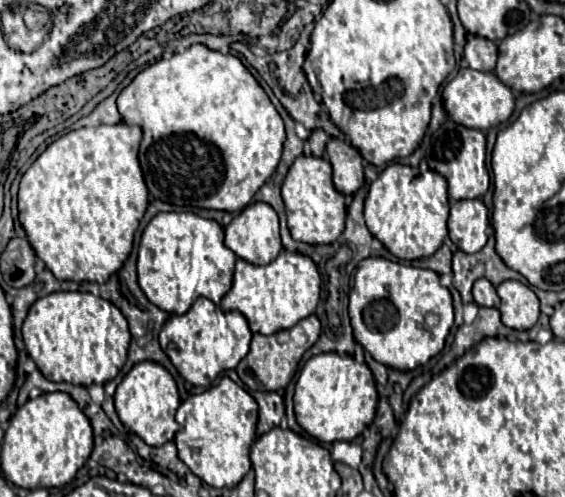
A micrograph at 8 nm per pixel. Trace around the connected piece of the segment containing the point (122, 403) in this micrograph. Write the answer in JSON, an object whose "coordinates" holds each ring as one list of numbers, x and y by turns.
{"coordinates":[[136,363,130,373,122,379,114,393,116,413,120,421,136,433,146,445,160,447,174,439,178,431,178,423,174,421,174,413,180,405,178,389,172,375,158,363]]}

